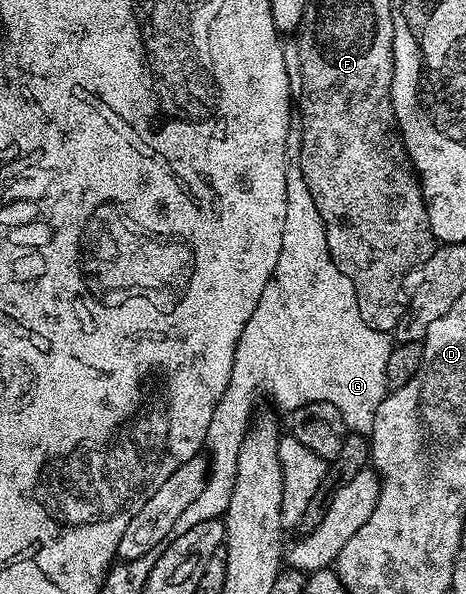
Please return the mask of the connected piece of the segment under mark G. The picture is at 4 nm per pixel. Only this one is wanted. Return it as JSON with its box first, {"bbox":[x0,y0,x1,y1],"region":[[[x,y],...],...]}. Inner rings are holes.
{"bbox":[173,117,393,536],"region":[[[294,117],[286,133],[286,221],[282,225],[282,250],[278,252],[278,265],[274,265],[274,273],[270,281],[266,281],[266,289],[262,289],[262,297],[258,300],[250,321],[246,321],[242,337],[238,337],[238,345],[234,349],[234,369],[230,369],[230,385],[226,385],[226,393],[222,393],[222,401],[218,401],[214,417],[210,417],[206,440],[206,455],[210,460],[206,487],[188,506],[186,513],[182,513],[178,521],[174,521],[173,536],[186,533],[186,529],[194,529],[194,525],[202,521],[221,518],[230,505],[230,493],[234,493],[234,477],[238,473],[238,449],[242,449],[242,441],[254,418],[252,406],[260,391],[265,391],[284,413],[314,401],[333,403],[338,413],[342,413],[342,421],[349,432],[368,433],[374,425],[378,405],[382,405],[390,390],[386,381],[386,361],[390,358],[393,340],[389,332],[370,329],[370,325],[362,321],[354,285],[350,277],[346,277],[346,273],[342,273],[342,269],[334,265],[334,257],[330,257],[324,222],[302,177],[301,141],[300,120]]]}

